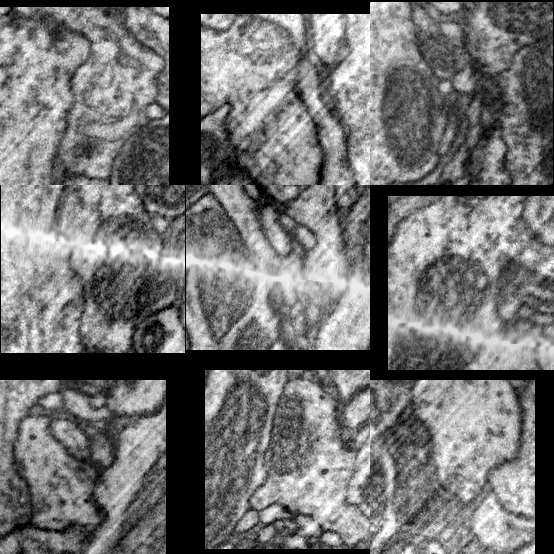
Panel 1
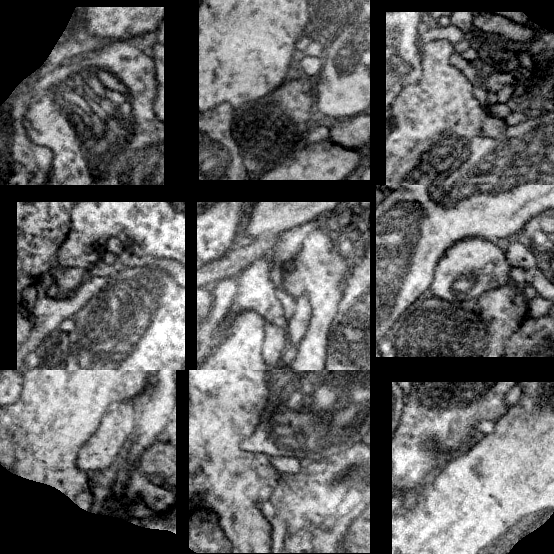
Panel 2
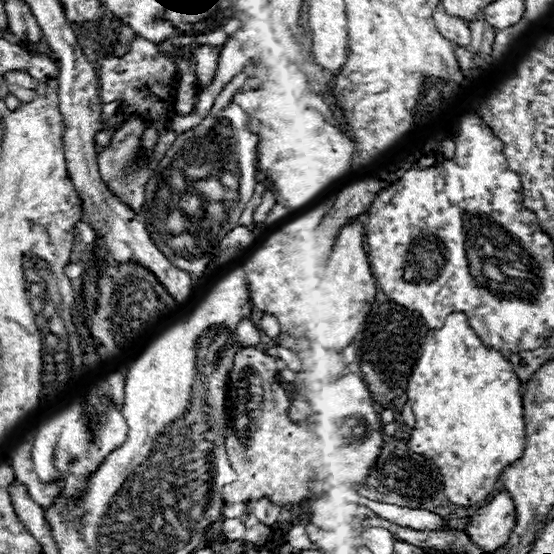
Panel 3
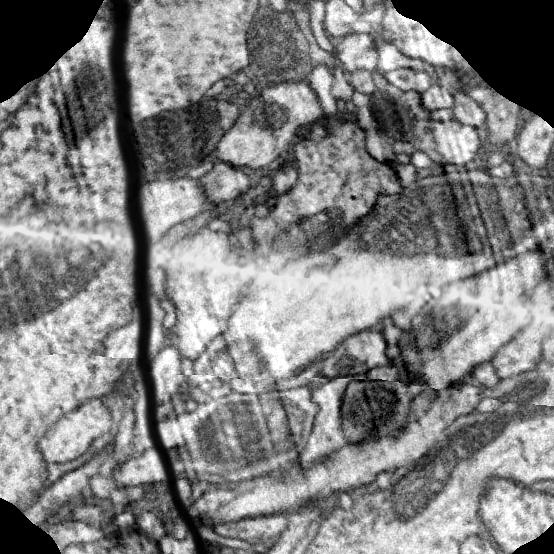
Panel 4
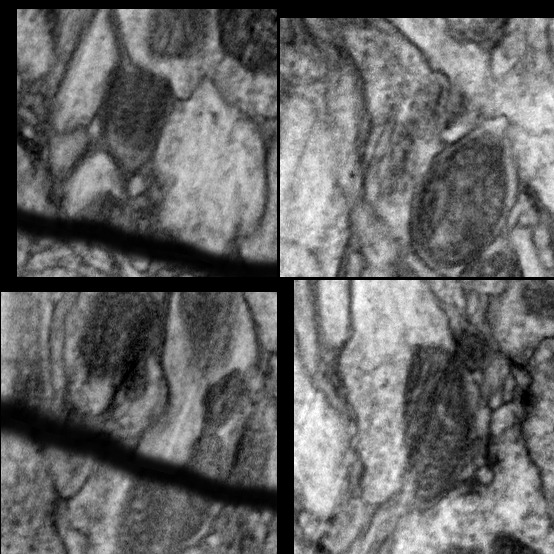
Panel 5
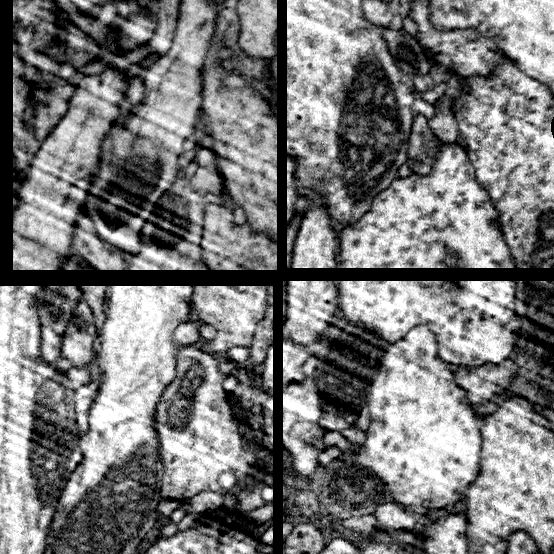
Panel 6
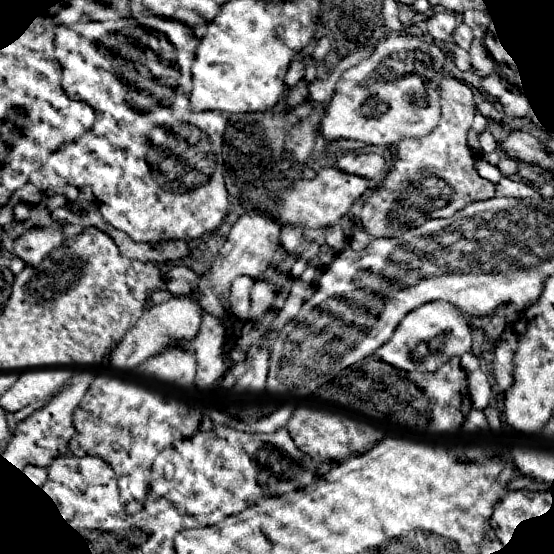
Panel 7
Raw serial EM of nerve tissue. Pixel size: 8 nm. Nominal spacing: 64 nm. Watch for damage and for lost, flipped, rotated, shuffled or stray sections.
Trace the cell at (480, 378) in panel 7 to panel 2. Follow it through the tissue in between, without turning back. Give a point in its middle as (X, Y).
(517, 253)

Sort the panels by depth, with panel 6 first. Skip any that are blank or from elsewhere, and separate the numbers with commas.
6, 4, 3, 5, 2, 1, 7

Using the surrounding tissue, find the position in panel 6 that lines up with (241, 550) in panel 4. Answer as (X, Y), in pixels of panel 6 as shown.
(48, 92)

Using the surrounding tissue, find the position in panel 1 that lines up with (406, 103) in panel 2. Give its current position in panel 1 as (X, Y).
(348, 464)

